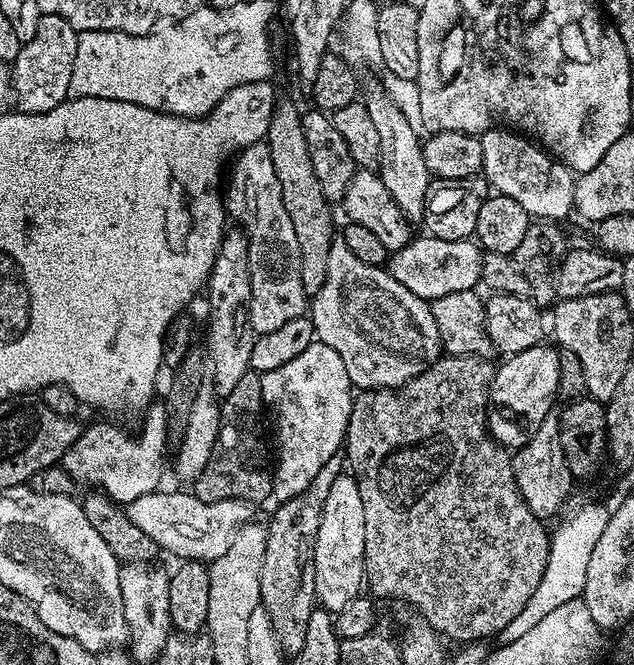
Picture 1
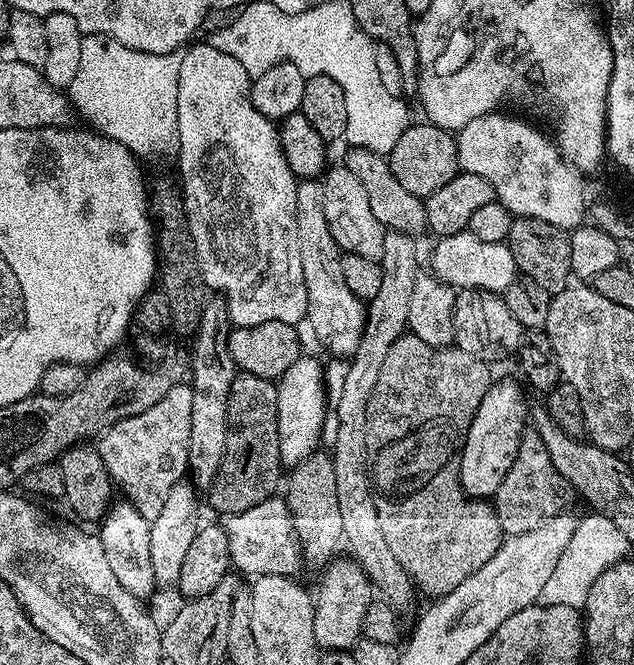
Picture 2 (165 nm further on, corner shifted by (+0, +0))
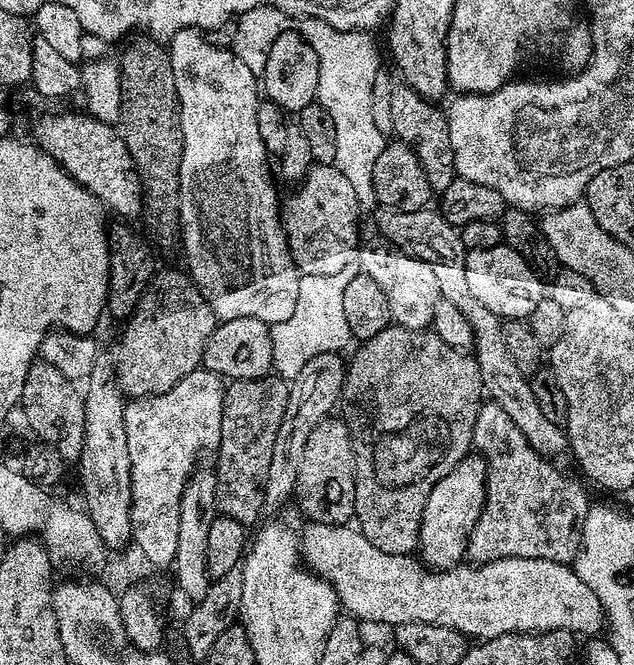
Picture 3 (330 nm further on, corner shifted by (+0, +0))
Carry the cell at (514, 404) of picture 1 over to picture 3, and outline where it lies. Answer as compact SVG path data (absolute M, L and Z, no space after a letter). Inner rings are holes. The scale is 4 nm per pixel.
M479 454L463 456L458 462L458 466L454 466L450 470L450 474L446 474L446 478L442 478L438 482L438 486L434 486L434 490L430 490L430 498L426 498L426 510L422 510L422 526L420 527L420 543L418 545L419 559L427 567L433 570L455 568L465 559L468 551L468 536L474 530L474 526L482 514L487 497L488 464Z

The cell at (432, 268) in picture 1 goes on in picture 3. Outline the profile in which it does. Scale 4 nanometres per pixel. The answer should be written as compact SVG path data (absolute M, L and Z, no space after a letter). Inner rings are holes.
M501 242L490 250L474 250L464 257L466 278L470 285L470 294L478 298L486 310L504 320L523 320L531 314L534 306L546 298L545 281L518 255L513 248Z

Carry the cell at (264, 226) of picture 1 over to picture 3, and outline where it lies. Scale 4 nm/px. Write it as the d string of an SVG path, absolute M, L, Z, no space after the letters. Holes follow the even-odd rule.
M184 28L178 34L174 34L170 43L167 45L168 53L170 54L170 62L172 63L172 69L174 70L174 86L176 87L176 93L178 94L178 102L180 103L180 121L182 122L182 166L180 167L180 231L182 233L182 248L184 244L184 256L188 259L188 265L186 265L186 271L191 276L193 282L198 286L198 290L206 298L206 302L210 302L210 310L214 310L217 321L223 322L226 320L233 320L234 318L258 318L262 322L266 322L270 326L278 323L286 323L291 315L294 314L294 306L297 305L298 290L301 273L298 271L295 262L292 260L292 255L288 249L288 239L284 237L284 221L282 219L282 200L281 197L276 197L276 184L272 181L272 174L274 178L274 172L268 169L268 163L270 163L270 157L266 146L262 146L262 137L258 135L258 106L262 99L261 93L258 91L258 76L257 73L250 70L250 66L246 66L246 62L242 62L242 58L238 58L231 47L224 46L219 48L216 44L211 44L207 40L207 35L201 34L195 28Z

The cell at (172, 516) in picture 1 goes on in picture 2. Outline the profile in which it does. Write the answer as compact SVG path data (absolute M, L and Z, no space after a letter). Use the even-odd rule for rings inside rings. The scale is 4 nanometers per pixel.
M279 495L250 506L250 510L233 512L223 521L226 538L230 542L232 568L248 578L257 576L295 577L302 565L300 538L294 528L287 502Z

